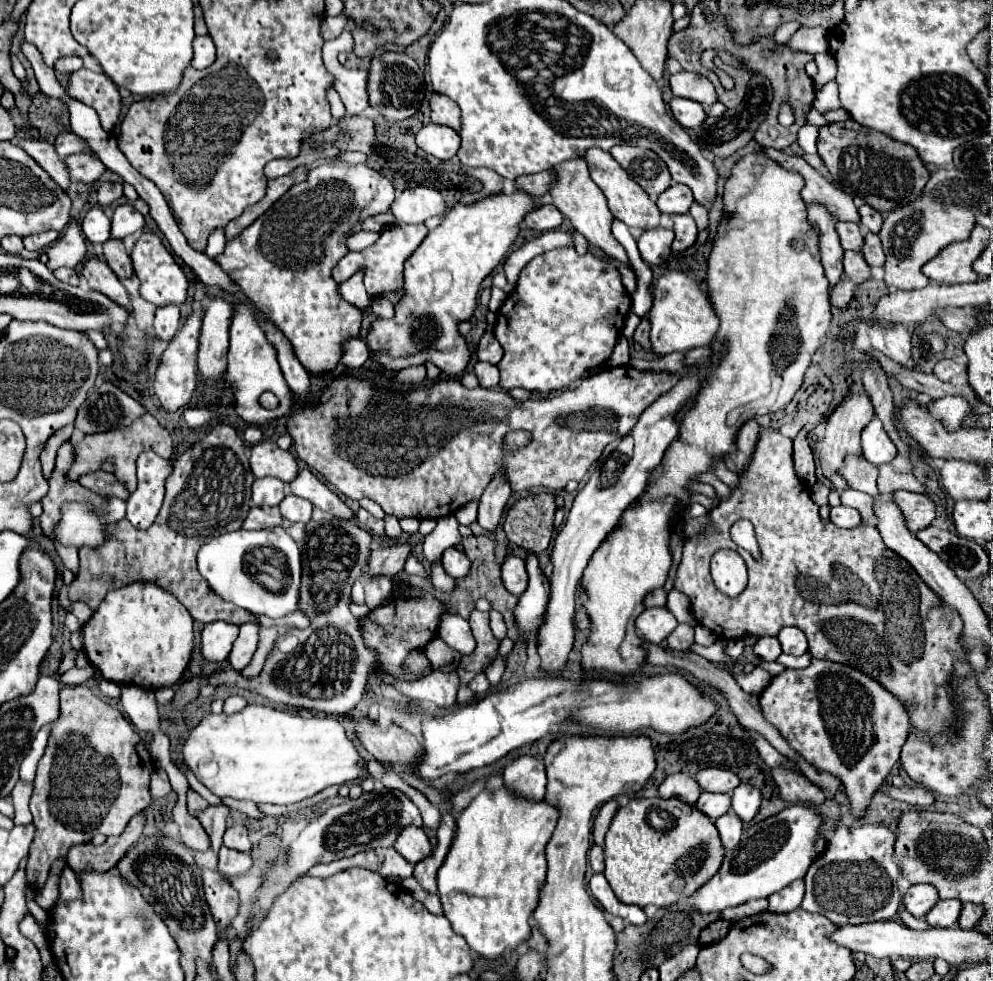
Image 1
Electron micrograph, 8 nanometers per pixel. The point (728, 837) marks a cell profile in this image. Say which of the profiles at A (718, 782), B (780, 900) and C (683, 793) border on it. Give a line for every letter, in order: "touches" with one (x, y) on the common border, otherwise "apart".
A: apart
B: apart
C: apart

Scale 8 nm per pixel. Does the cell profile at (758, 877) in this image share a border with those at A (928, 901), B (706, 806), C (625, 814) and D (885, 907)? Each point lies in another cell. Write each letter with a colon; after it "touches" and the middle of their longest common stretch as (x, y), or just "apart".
A: apart
B: apart
C: touches (706, 881)
D: touches (808, 867)

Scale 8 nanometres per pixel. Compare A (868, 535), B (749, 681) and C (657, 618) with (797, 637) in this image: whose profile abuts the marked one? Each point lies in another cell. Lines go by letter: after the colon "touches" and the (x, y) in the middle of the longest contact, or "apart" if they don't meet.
A: touches (800, 630)
B: apart
C: apart

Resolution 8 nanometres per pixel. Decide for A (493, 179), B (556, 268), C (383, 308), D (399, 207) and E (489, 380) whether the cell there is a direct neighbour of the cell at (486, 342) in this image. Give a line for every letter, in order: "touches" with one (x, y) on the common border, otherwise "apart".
A: apart
B: touches (500, 345)
C: apart
D: apart
E: touches (487, 362)

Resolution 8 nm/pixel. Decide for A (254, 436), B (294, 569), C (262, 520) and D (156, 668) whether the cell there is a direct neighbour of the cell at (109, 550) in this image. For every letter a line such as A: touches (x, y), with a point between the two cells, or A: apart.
A: touches (243, 440)
B: touches (206, 579)
C: touches (244, 519)
D: touches (158, 586)

